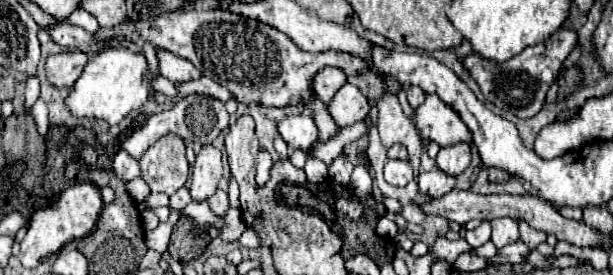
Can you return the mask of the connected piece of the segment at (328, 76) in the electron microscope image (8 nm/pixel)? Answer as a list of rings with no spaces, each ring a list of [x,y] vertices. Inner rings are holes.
[[[332,66],[318,70],[312,78],[312,88],[324,104],[330,104],[332,96],[338,92],[342,84],[346,84],[346,74],[340,68],[332,68]]]

